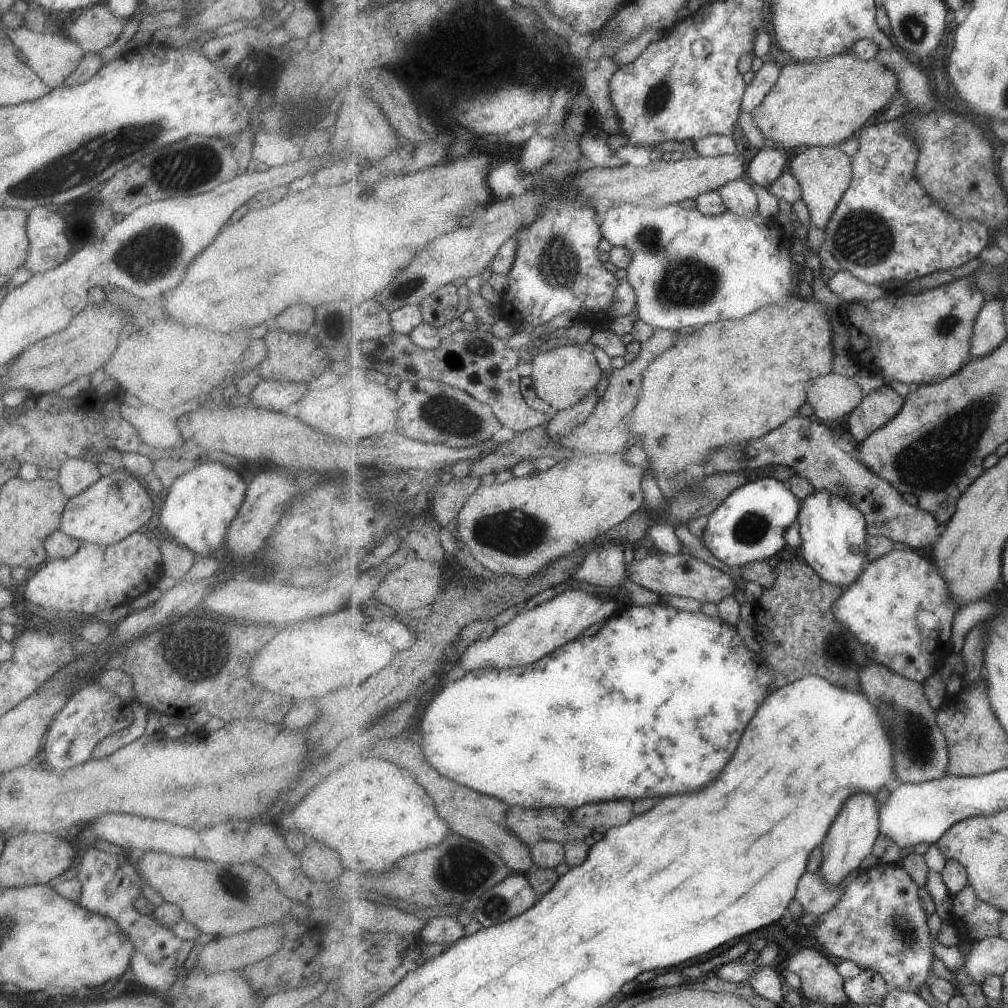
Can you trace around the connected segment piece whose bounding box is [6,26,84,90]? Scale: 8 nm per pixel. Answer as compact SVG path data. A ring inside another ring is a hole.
M23 26L7 30L6 33L12 45L21 52L25 64L49 86L49 90L61 85L63 80L77 68L84 55L81 46L77 46L73 40L69 40L62 33L41 34Z

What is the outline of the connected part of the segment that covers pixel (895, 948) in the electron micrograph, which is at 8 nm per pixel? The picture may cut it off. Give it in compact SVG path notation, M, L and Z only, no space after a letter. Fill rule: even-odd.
M880 862L871 868L859 871L847 880L847 884L847 890L843 892L841 900L829 912L818 915L819 920L807 929L807 940L813 938L818 946L823 946L825 952L835 961L853 961L857 962L863 971L879 972L881 976L885 976L890 988L919 994L934 978L932 972L933 962L935 962L931 930L927 924L929 915L921 904L920 886L902 864Z

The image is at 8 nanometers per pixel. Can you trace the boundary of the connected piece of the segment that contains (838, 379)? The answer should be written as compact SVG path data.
M833 373L813 378L808 392L814 417L824 423L849 416L865 397L855 380Z

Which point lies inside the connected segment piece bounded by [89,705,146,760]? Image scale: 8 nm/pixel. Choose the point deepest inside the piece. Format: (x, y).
(108, 745)

